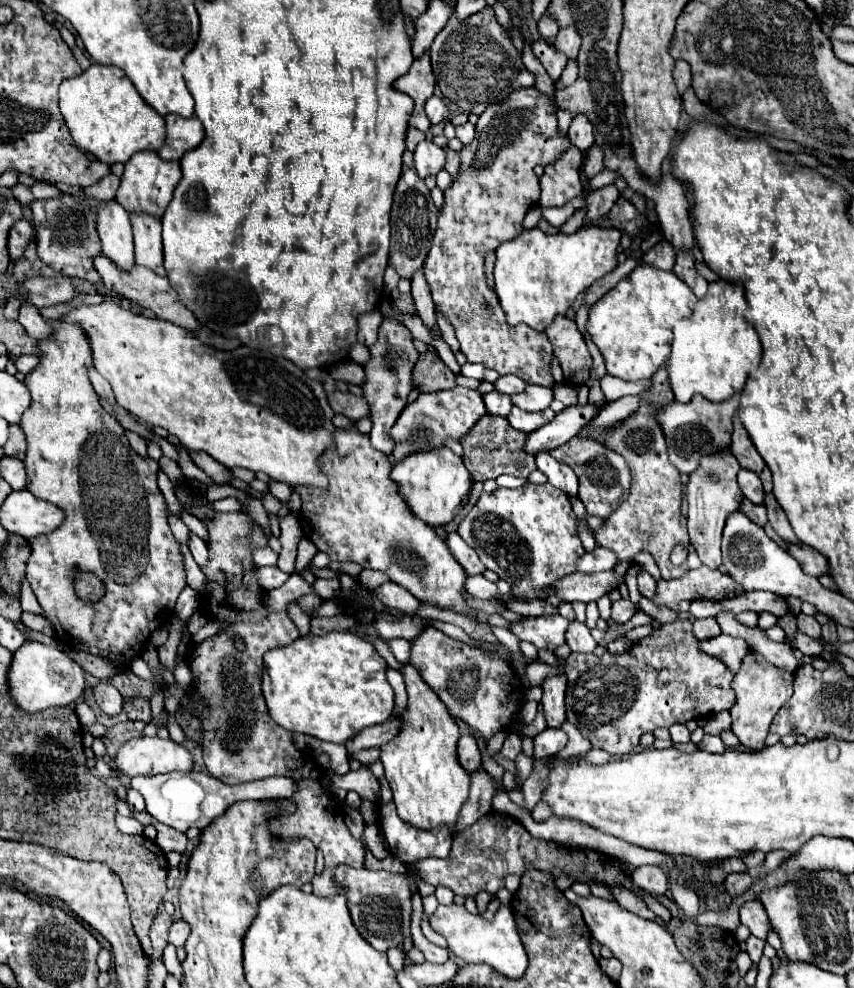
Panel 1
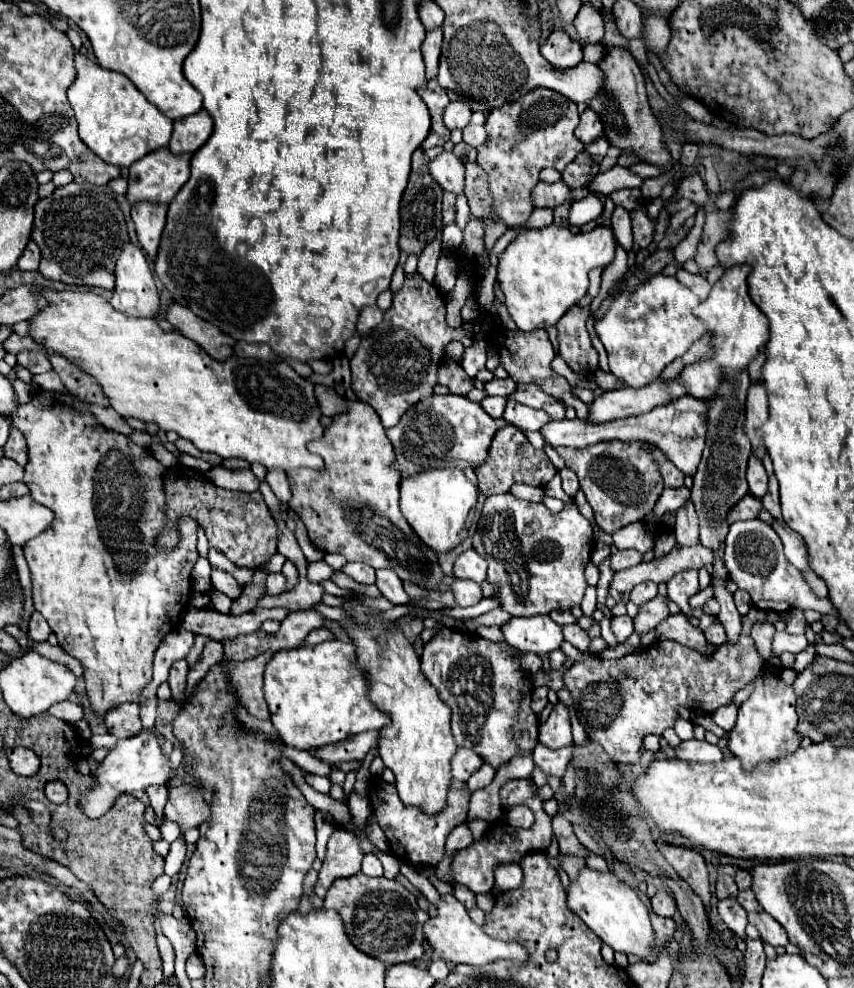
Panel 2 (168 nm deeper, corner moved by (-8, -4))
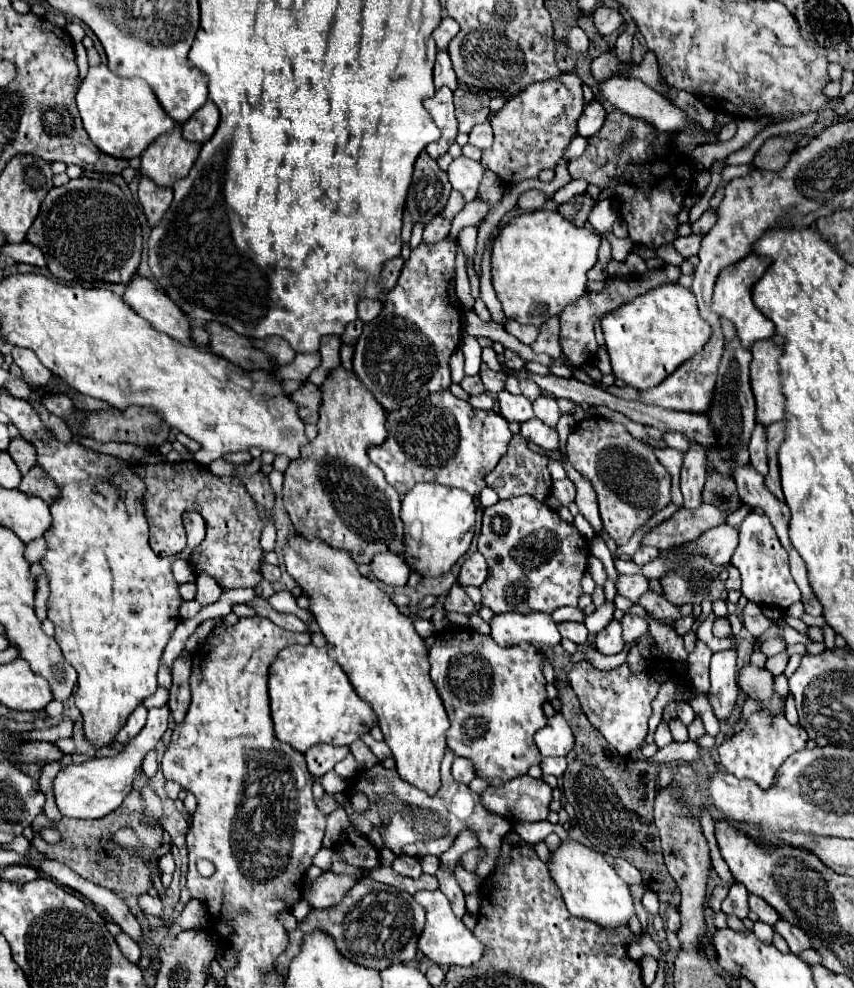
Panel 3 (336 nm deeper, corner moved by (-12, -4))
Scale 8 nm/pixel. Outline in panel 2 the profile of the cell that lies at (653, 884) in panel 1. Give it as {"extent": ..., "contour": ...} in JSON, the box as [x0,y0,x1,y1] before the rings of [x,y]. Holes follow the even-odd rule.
{"extent":[651,892,675,918],"contour":[[[657,892],[651,898],[651,908],[653,908],[655,914],[659,914],[663,918],[675,916],[675,902],[673,902],[673,896],[669,892]]]}

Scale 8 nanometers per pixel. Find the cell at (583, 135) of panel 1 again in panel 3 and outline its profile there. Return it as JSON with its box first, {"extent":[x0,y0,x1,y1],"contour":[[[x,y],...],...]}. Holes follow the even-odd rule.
{"extent":[579,100,605,138],"contour":[[[591,100],[589,104],[585,104],[585,110],[583,110],[583,116],[579,118],[579,136],[583,138],[591,138],[595,136],[603,122],[605,122],[605,108],[601,102],[597,100]]]}

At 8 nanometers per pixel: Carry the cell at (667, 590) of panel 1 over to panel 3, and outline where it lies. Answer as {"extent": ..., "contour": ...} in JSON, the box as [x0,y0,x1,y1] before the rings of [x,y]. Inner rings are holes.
{"extent":[621,614,649,644],"contour":[[[625,614],[625,616],[623,616],[623,620],[621,620],[621,624],[623,624],[623,638],[625,638],[625,642],[627,642],[627,644],[629,644],[629,642],[633,642],[633,640],[637,640],[639,636],[649,634],[647,620],[645,620],[645,618],[641,618],[641,616]]]}

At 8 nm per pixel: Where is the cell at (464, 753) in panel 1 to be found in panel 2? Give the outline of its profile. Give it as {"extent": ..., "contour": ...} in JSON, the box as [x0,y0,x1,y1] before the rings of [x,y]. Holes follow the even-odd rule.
{"extent":[451,748,483,782],"contour":[[[459,748],[457,754],[453,756],[453,762],[451,762],[451,774],[455,780],[461,780],[461,782],[467,782],[467,778],[479,770],[479,766],[483,764],[481,756],[477,756],[473,750],[469,748]]]}

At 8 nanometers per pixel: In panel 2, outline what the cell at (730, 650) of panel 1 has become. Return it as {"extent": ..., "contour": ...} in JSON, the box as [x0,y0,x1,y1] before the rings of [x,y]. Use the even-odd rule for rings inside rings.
{"extent":[655,614,705,650],"contour":[[[669,614],[669,618],[665,622],[661,622],[657,628],[655,628],[655,634],[659,640],[673,640],[673,642],[681,642],[689,648],[695,648],[695,650],[703,650],[705,648],[705,636],[699,628],[691,626],[687,616],[685,614]]]}

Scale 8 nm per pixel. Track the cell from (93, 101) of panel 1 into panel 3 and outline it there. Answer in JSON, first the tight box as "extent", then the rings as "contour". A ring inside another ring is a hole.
{"extent":[77,64,175,158],"contour":[[[105,64],[89,68],[77,90],[77,108],[93,144],[115,158],[137,158],[149,142],[175,128],[173,118],[163,112],[153,90],[143,80],[119,78]]]}

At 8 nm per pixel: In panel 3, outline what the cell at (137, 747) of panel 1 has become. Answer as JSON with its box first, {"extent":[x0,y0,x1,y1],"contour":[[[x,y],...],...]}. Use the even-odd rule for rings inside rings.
{"extent":[55,706,169,820],"contour":[[[167,706],[151,708],[145,728],[133,740],[123,744],[123,748],[119,750],[117,756],[95,758],[85,764],[65,766],[55,778],[55,800],[57,800],[61,814],[71,816],[71,818],[95,820],[95,818],[105,818],[107,814],[117,810],[121,806],[121,802],[125,800],[125,796],[133,790],[133,784],[141,774],[141,766],[143,766],[145,756],[151,750],[155,750],[155,746],[159,742],[159,732],[167,730],[167,716],[169,716]]]}

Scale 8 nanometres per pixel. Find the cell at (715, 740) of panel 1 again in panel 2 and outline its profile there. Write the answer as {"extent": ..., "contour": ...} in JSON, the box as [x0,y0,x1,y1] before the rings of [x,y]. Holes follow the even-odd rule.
{"extent":[677,740,723,762],"contour":[[[689,740],[681,742],[677,748],[677,758],[687,760],[687,762],[719,762],[723,758],[721,750],[709,742],[699,742],[699,740]]]}

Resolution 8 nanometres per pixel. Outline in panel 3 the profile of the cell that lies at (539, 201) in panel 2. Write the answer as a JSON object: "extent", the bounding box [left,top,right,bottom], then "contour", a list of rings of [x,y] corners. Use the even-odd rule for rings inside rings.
{"extent":[519,190,547,210],"contour":[[[527,190],[519,196],[519,206],[523,210],[541,210],[547,202],[547,196],[541,190]]]}

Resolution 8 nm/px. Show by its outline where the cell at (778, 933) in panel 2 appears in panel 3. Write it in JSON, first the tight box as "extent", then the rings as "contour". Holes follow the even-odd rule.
{"extent":[775,920,811,954],"contour":[[[779,920],[779,922],[775,924],[775,932],[779,932],[779,934],[787,940],[787,944],[789,944],[789,948],[791,948],[793,954],[799,952],[799,950],[811,948],[809,936],[807,936],[799,926],[793,926],[793,924],[785,922],[785,920]]]}

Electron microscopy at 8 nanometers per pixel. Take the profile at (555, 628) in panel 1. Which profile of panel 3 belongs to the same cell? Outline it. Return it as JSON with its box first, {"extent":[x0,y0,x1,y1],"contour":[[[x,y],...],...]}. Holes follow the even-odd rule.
{"extent":[491,614,561,646],"contour":[[[499,614],[491,620],[491,638],[499,646],[517,646],[521,642],[529,642],[535,646],[557,646],[561,642],[561,634],[557,630],[551,614]]]}

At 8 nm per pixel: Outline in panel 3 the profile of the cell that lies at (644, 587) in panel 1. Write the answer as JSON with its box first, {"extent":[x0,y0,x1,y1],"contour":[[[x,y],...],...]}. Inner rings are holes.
{"extent":[617,574,649,602],"contour":[[[635,574],[635,576],[621,576],[619,584],[617,584],[617,594],[629,598],[631,602],[639,602],[639,598],[649,592],[649,580],[643,574]]]}

